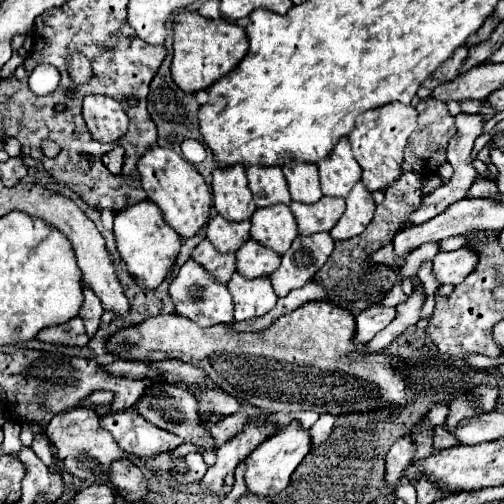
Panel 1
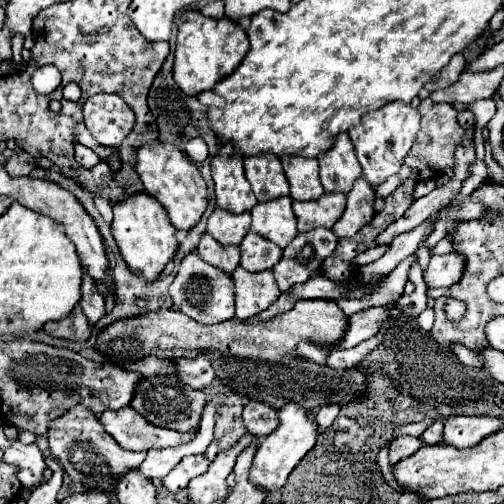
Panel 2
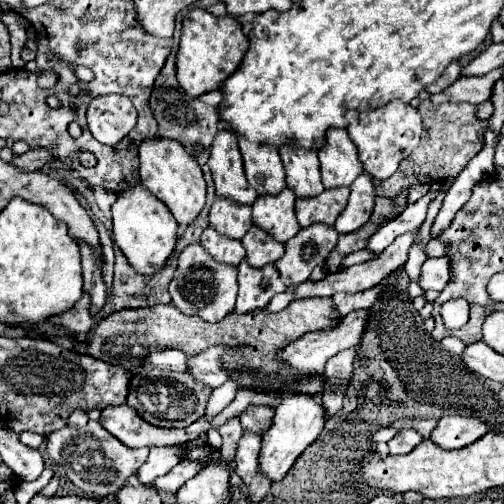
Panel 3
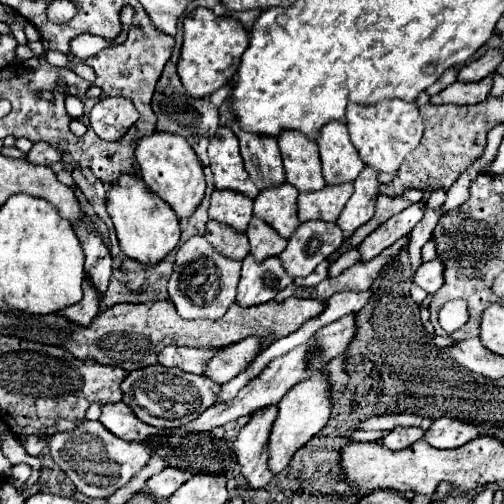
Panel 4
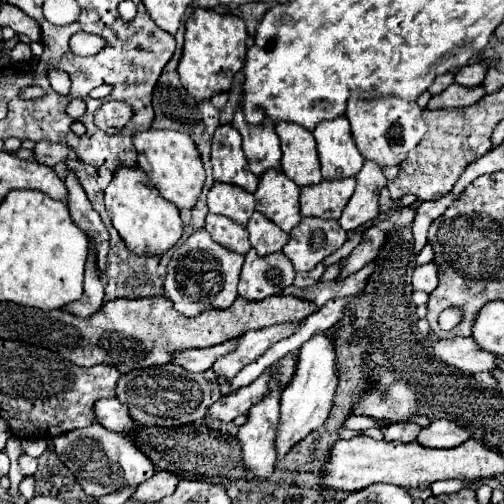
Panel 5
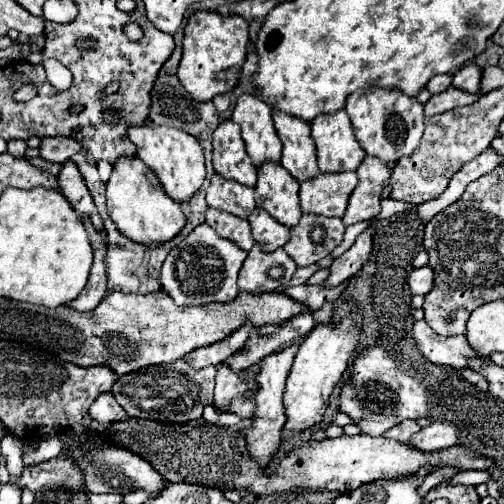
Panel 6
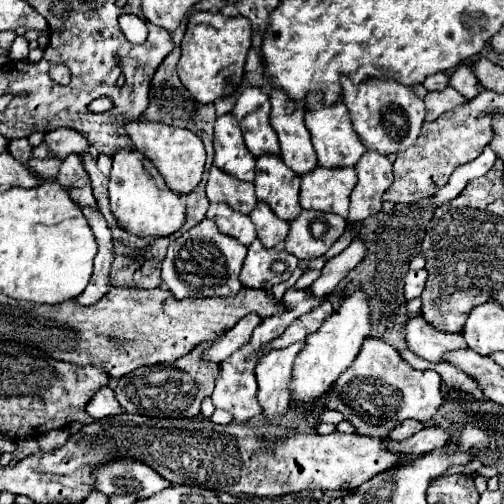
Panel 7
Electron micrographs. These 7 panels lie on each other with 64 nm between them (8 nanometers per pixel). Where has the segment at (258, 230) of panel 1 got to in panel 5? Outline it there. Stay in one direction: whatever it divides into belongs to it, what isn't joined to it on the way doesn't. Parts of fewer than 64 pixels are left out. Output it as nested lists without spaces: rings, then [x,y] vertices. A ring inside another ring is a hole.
[[[270,170],[260,178],[254,194],[256,210],[290,234],[290,230],[302,220],[298,210],[298,192],[300,188],[284,172]]]

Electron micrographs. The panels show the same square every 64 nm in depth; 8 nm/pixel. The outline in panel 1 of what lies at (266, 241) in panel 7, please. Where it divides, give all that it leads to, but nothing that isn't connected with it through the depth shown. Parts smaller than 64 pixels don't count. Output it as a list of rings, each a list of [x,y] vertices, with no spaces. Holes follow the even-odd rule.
[[[248,240],[236,252],[236,258],[238,258],[236,272],[240,272],[244,278],[250,278],[250,280],[270,276],[280,266],[280,256],[270,248],[260,246],[254,240]]]

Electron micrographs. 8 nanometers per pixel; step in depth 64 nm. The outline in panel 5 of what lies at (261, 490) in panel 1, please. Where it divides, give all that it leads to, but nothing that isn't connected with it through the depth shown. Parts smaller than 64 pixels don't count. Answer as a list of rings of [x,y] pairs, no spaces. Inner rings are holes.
[[[324,332],[312,336],[300,350],[298,350],[298,366],[290,386],[282,392],[280,400],[280,424],[276,434],[276,452],[278,460],[288,454],[288,450],[304,440],[310,432],[320,428],[330,414],[334,390],[338,384],[338,362],[336,362],[336,344]]]

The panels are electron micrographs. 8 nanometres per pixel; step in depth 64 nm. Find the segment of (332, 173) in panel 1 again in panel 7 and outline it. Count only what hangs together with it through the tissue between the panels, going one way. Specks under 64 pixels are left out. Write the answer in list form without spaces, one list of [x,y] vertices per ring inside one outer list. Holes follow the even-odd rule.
[[[312,94],[308,98],[308,112],[306,112],[306,128],[312,134],[312,144],[316,148],[318,154],[318,166],[324,168],[344,168],[344,166],[356,166],[356,162],[362,158],[362,154],[366,152],[364,144],[360,142],[360,138],[356,136],[352,124],[350,124],[350,116],[348,110],[342,102],[334,104],[334,106],[324,106],[320,102],[320,98],[316,98],[316,94]]]

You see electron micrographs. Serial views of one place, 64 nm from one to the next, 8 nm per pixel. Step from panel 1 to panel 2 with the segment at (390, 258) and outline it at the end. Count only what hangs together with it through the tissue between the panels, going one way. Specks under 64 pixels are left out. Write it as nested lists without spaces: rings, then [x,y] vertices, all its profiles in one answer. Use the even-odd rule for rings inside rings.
[[[376,246],[376,248],[372,248],[372,250],[366,250],[366,252],[362,252],[362,254],[356,258],[356,262],[358,262],[360,266],[370,264],[370,262],[376,262],[386,250],[388,250],[388,246]]]

